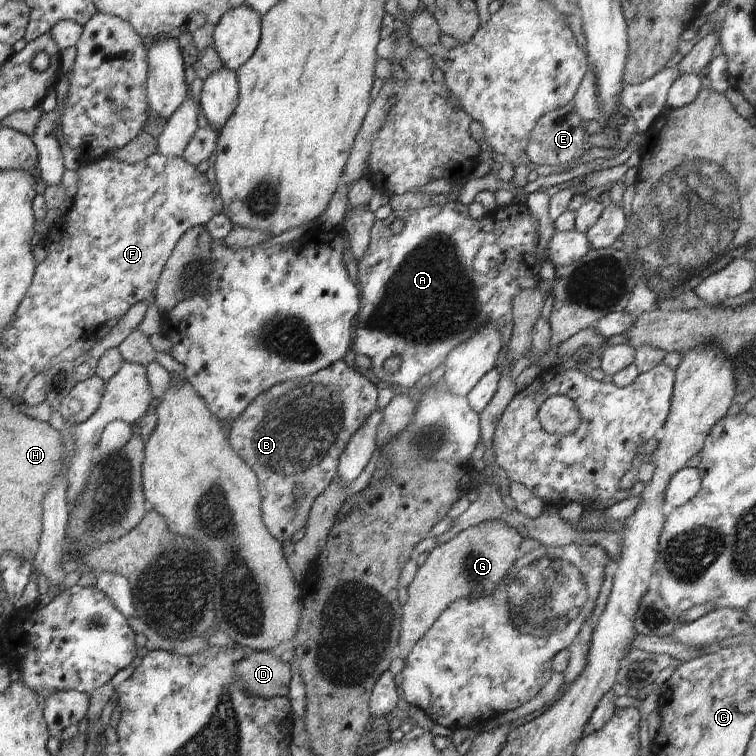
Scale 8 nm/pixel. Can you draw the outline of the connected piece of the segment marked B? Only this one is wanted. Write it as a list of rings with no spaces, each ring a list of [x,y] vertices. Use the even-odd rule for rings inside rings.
[[[342,360],[330,366],[325,366],[323,369],[317,370],[314,374],[288,379],[287,381],[271,386],[267,391],[260,393],[255,400],[244,409],[243,414],[235,418],[234,422],[227,427],[227,437],[229,438],[232,450],[256,473],[258,490],[262,499],[263,521],[266,528],[270,531],[270,534],[276,538],[276,540],[282,543],[284,540],[292,538],[300,528],[304,528],[304,526],[307,525],[309,512],[314,499],[319,494],[322,494],[322,492],[328,488],[332,479],[337,476],[339,456],[342,454],[344,448],[346,448],[350,437],[363,425],[366,417],[378,408],[376,405],[378,391],[379,388],[377,388],[372,381],[359,372],[356,372],[356,370],[352,369],[352,366],[348,366],[348,364]],[[298,484],[303,487],[303,493],[296,494],[296,492],[294,492],[294,488],[296,488]]]

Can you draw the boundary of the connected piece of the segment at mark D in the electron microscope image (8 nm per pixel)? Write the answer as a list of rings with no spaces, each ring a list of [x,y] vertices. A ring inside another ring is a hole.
[[[256,651],[236,663],[243,687],[249,695],[271,699],[286,697],[293,668],[270,651]]]

